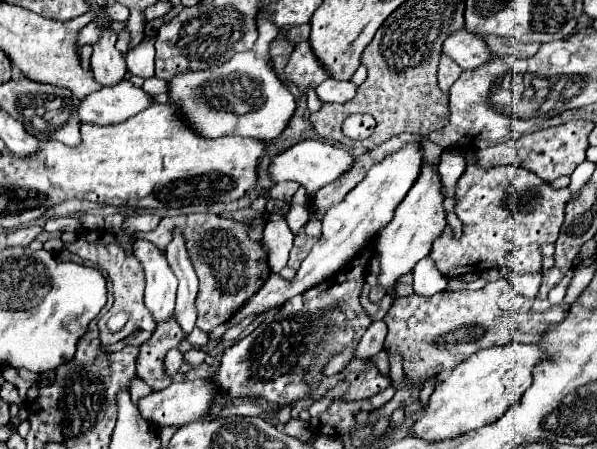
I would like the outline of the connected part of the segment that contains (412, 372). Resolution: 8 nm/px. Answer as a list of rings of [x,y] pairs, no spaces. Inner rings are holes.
[[[506,277],[476,291],[440,291],[432,297],[416,293],[410,297],[396,297],[384,321],[388,325],[384,349],[402,353],[404,373],[414,377],[414,381],[424,381],[436,373],[450,373],[472,353],[492,345],[506,345],[518,337],[522,343],[538,343],[542,335],[556,325],[552,307],[522,297]]]

